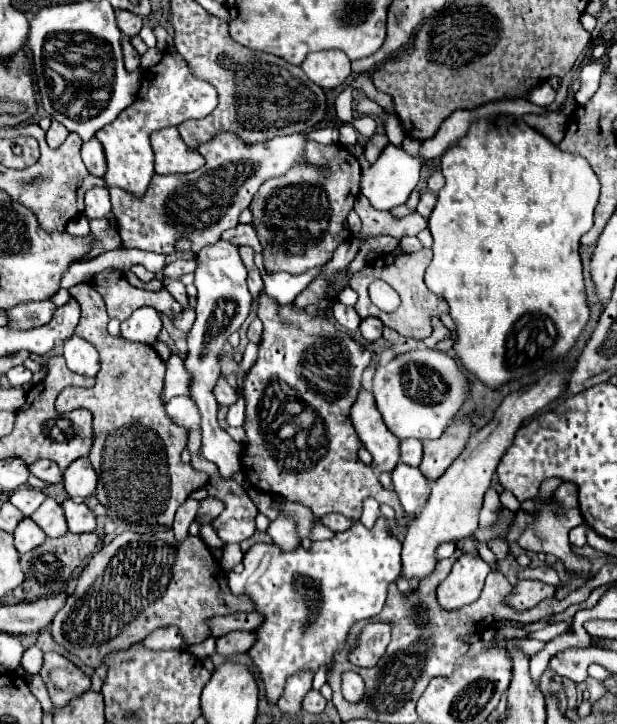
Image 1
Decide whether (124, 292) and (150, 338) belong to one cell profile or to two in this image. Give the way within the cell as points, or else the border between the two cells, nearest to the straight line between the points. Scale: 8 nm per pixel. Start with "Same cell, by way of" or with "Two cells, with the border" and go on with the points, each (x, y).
Two cells, with the border (121, 323), (130, 318), (138, 308), (144, 306), (151, 306), (163, 316)

